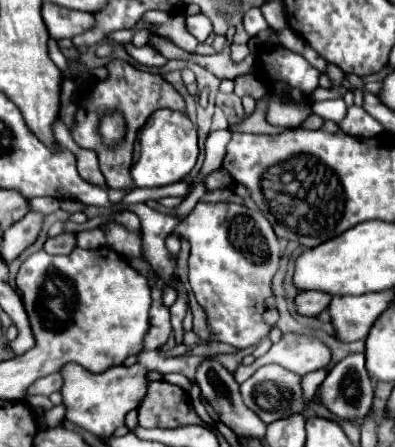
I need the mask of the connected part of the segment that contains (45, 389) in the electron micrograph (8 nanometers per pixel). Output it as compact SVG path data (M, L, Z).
M50 374L50 376L44 376L44 378L38 378L32 386L28 386L26 390L26 396L36 396L36 394L42 394L42 396L50 396L52 392L58 392L62 386L62 378L58 374Z

